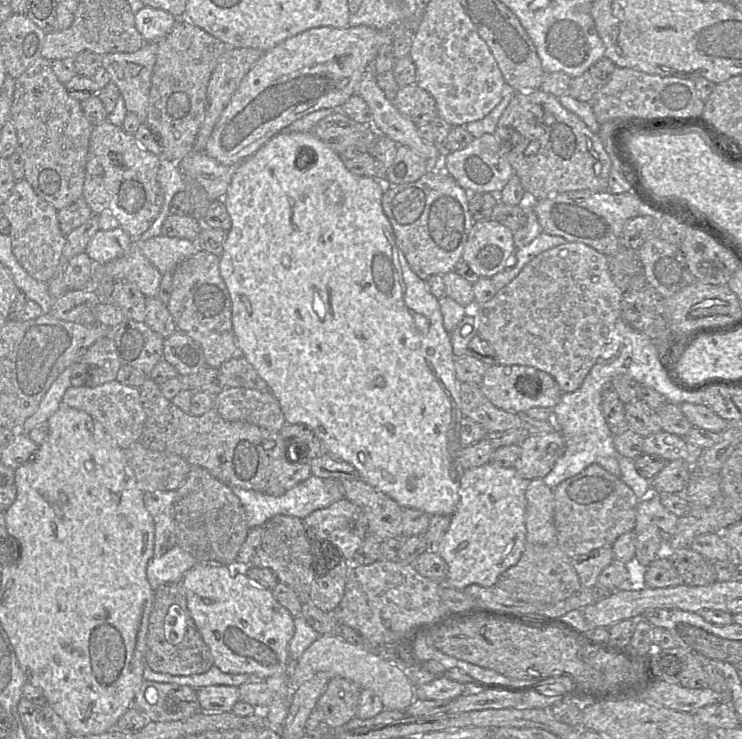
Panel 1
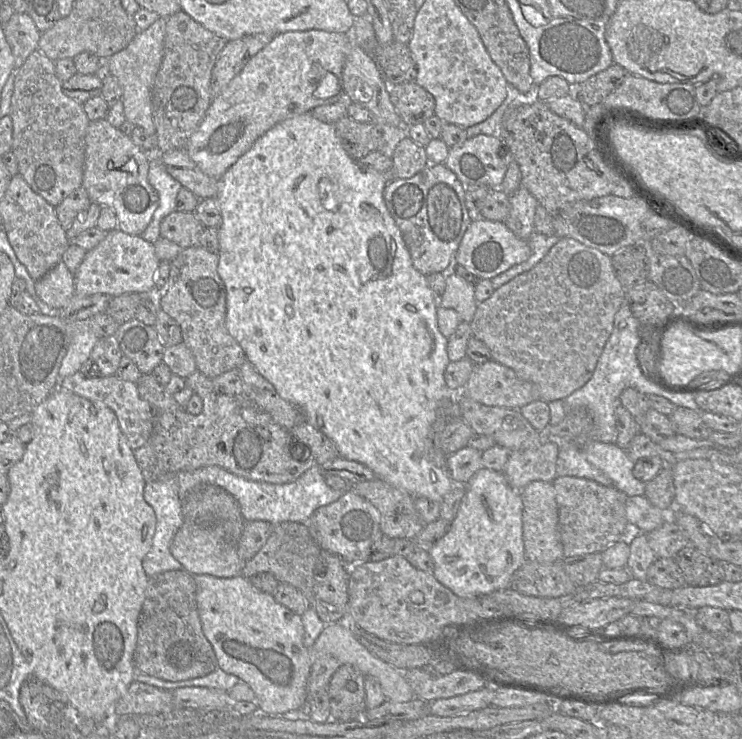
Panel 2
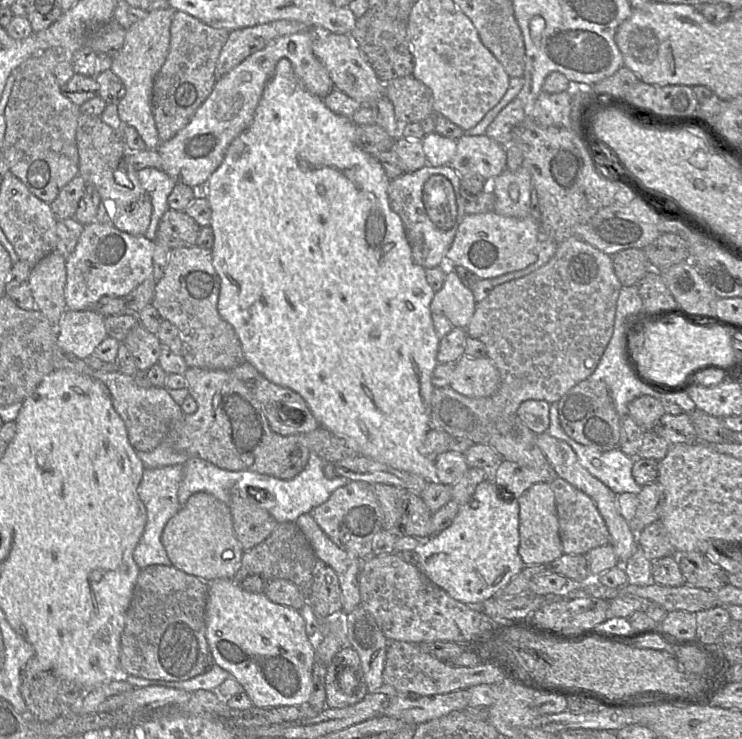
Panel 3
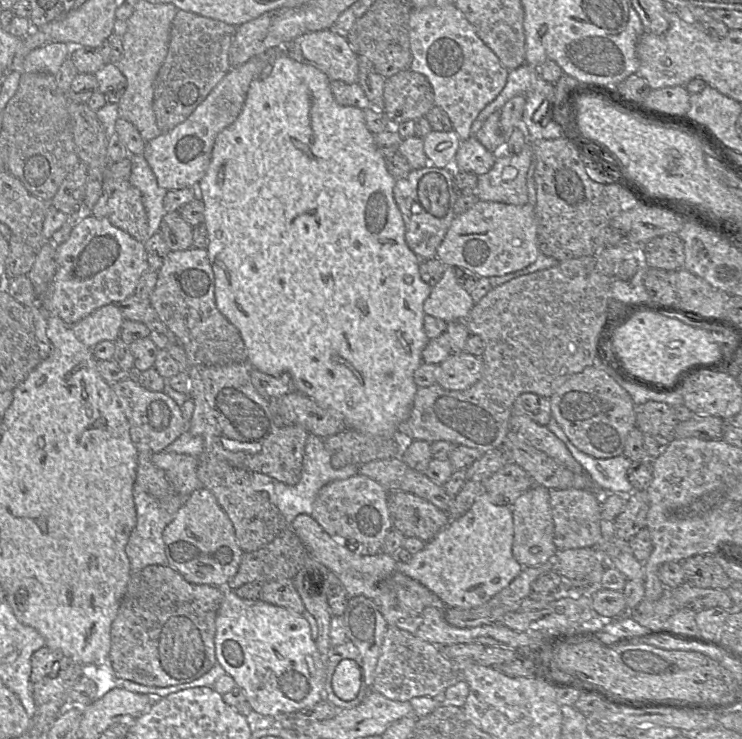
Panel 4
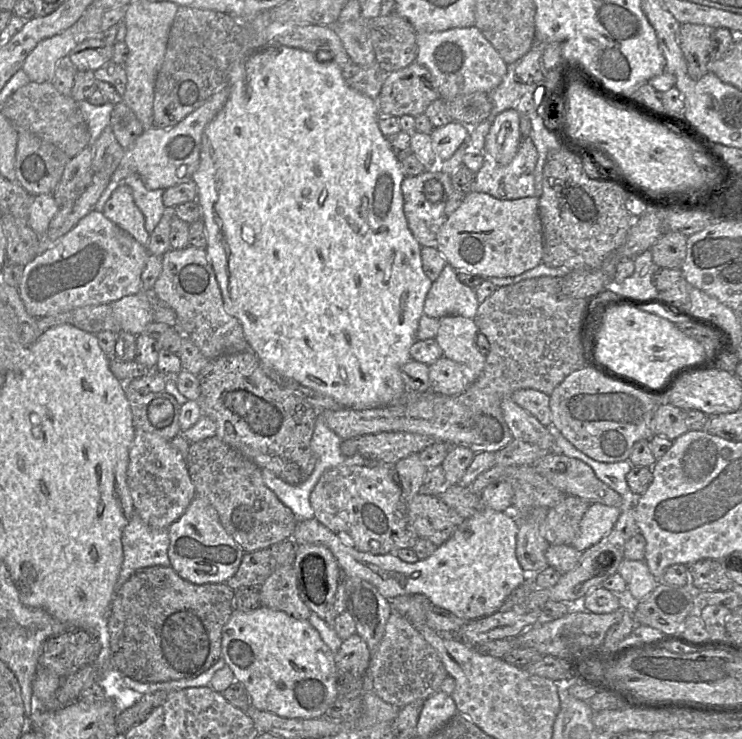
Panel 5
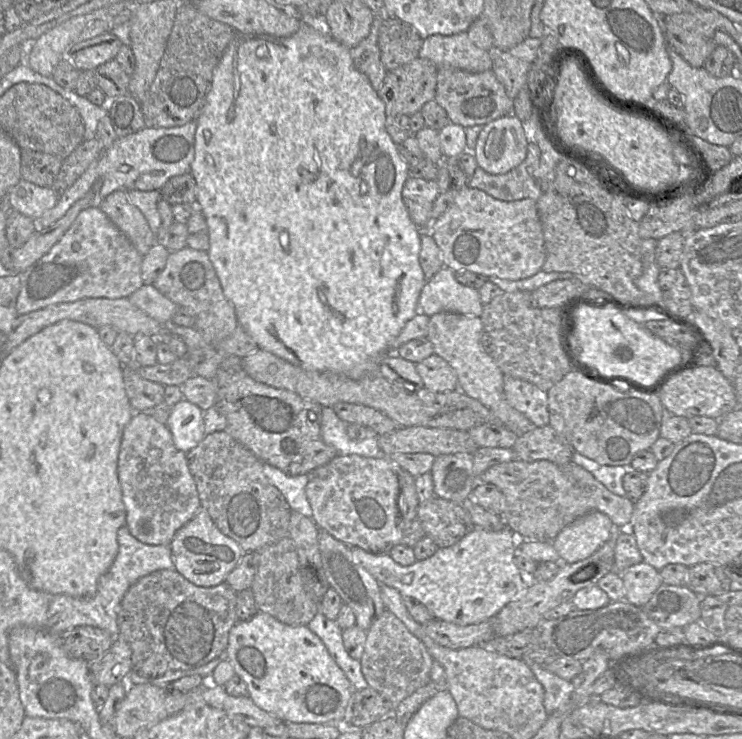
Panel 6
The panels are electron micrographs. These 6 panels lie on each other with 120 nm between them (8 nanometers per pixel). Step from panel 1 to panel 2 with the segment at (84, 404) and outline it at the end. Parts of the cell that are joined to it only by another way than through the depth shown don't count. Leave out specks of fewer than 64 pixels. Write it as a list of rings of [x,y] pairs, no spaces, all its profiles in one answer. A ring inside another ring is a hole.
[[[78,371],[65,377],[58,383],[58,387],[70,390],[90,401],[100,402],[110,408],[115,413],[120,429],[133,451],[144,446],[150,439],[154,422],[152,408],[147,401],[139,396],[135,383],[122,380],[116,375],[87,378]]]

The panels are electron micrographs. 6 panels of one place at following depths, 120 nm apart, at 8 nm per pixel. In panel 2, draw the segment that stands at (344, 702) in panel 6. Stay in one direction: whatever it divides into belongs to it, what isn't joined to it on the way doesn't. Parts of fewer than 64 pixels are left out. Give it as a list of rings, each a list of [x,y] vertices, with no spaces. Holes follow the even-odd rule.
[[[200,574],[194,575],[194,580],[202,630],[214,649],[218,667],[237,676],[252,688],[259,711],[277,716],[302,714],[306,709],[306,684],[314,656],[303,643],[301,616],[278,603],[272,594],[256,589],[243,575],[224,578]]]

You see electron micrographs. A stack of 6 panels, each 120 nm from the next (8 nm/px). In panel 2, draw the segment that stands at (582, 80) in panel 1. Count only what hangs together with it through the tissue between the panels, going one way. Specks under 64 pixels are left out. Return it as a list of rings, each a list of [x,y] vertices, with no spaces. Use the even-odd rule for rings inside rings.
[[[613,63],[579,85],[572,85],[573,95],[585,107],[602,103],[604,98],[621,84],[627,74],[622,66]]]

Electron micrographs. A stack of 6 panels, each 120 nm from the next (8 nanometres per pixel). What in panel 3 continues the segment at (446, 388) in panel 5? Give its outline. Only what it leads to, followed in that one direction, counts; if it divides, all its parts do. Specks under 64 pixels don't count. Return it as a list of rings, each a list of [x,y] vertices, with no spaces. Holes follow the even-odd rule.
[[[461,356],[454,364],[449,387],[471,398],[489,397],[499,387],[499,371],[488,357]]]

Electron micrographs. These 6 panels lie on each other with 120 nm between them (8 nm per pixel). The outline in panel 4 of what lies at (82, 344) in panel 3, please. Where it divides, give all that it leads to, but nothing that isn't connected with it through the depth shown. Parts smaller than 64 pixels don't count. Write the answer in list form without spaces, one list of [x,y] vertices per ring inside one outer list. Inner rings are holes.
[[[107,304],[70,326],[75,336],[92,349],[101,341],[119,339],[124,317],[117,304]]]

